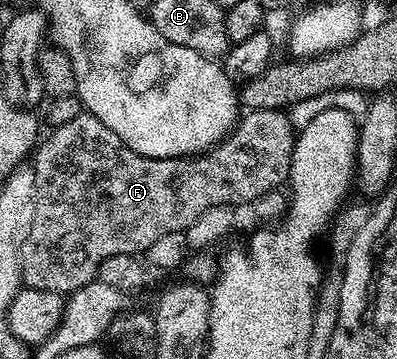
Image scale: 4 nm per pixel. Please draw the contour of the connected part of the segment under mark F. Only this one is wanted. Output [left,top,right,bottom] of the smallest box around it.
[19,110,297,296]

